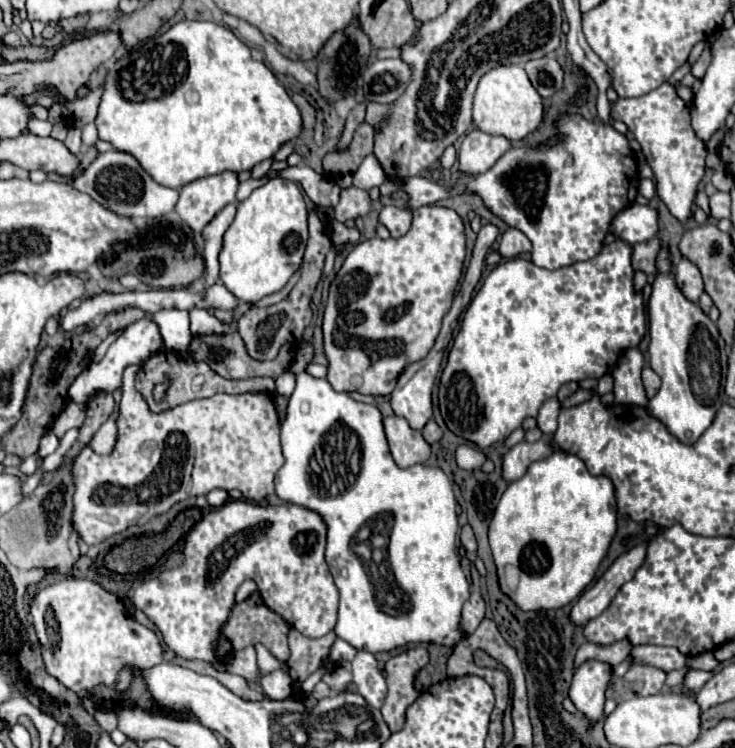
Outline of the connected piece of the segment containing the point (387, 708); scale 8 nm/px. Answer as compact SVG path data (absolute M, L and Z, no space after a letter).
M417 646L393 656L385 664L385 680L389 690L381 714L391 732L401 730L405 722L405 708L419 696L419 692L413 688L413 678L427 662L429 662L429 650Z

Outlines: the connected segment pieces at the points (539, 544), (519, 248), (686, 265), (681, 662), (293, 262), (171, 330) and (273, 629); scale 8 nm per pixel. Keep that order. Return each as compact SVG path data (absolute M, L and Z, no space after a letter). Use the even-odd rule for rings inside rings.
M555 452L547 460L537 460L529 466L527 474L509 484L503 498L497 504L493 520L489 524L489 546L497 566L499 588L507 594L515 606L523 612L557 610L573 602L593 580L609 542L617 528L613 484L605 476L593 476L585 464L567 452ZM509 564L519 566L517 588L511 590L505 582L505 568Z
M509 228L507 232L503 232L501 244L499 244L499 254L505 258L515 258L523 252L531 252L529 238L517 228Z
M685 258L675 268L675 284L683 292L683 296L693 304L699 300L703 292L703 280L701 280L699 268Z
M635 646L631 650L631 656L635 658L635 662L639 664L651 664L657 666L665 672L683 668L687 662L687 656L683 652L679 652L677 648L669 648L669 646Z
M271 178L263 186L255 188L249 198L239 202L235 220L223 236L223 250L219 254L219 264L221 264L221 274L219 276L225 284L225 288L229 288L229 292L233 296L237 296L239 300L253 302L253 304L257 300L261 300L263 296L281 290L289 282L289 278L299 270L301 260L303 260L303 252L305 252L305 246L307 246L307 238L309 238L307 206L305 206L301 188L291 180Z
M159 310L151 314L151 320L157 324L165 348L185 358L193 338L189 330L189 310Z
M237 602L231 610L229 620L221 626L221 632L229 638L235 650L261 642L277 658L287 660L289 656L289 624L267 606L249 606L247 602Z

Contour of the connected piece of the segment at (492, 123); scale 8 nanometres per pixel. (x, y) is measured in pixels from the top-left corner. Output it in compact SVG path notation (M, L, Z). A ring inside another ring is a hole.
M499 66L489 70L477 86L473 102L473 122L479 130L491 136L505 136L519 142L529 136L543 120L543 98L529 82L521 66Z

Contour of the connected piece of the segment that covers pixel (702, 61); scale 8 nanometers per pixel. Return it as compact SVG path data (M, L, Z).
M705 48L703 54L701 54L701 58L691 66L691 74L693 74L697 80L701 80L701 78L705 76L705 70L707 70L709 62L711 62L711 54L709 54L709 48Z

